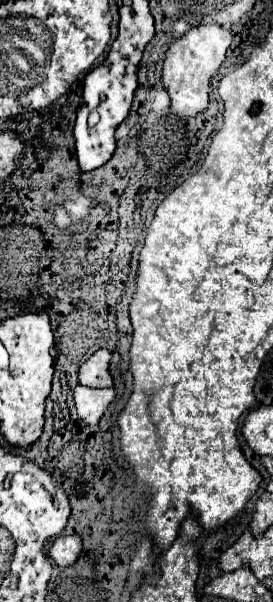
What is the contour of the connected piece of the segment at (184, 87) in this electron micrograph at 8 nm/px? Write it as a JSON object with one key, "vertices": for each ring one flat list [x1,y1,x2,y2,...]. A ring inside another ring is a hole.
{"vertices":[[216,24,196,26,188,30,182,38,174,40,166,52,162,66,162,84,170,94,170,112,180,118,192,118,208,108,210,78,218,72,224,62,224,54,232,42,232,32]]}

